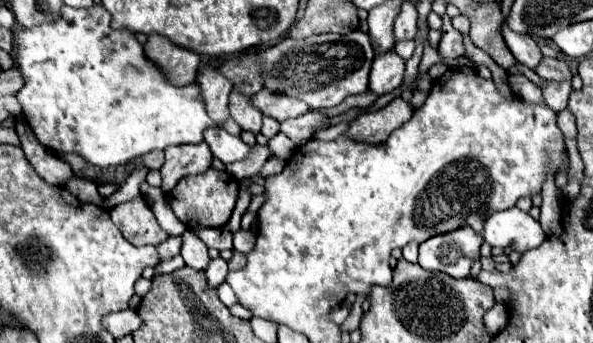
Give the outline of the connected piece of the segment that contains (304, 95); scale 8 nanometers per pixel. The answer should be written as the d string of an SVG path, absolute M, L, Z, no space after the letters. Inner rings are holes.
M353 31L345 35L313 35L303 41L283 39L275 47L263 51L261 59L261 75L265 79L267 89L275 93L293 95L305 101L311 109L323 109L337 107L349 95L361 95L369 91L369 71L375 59L375 51L367 33Z

